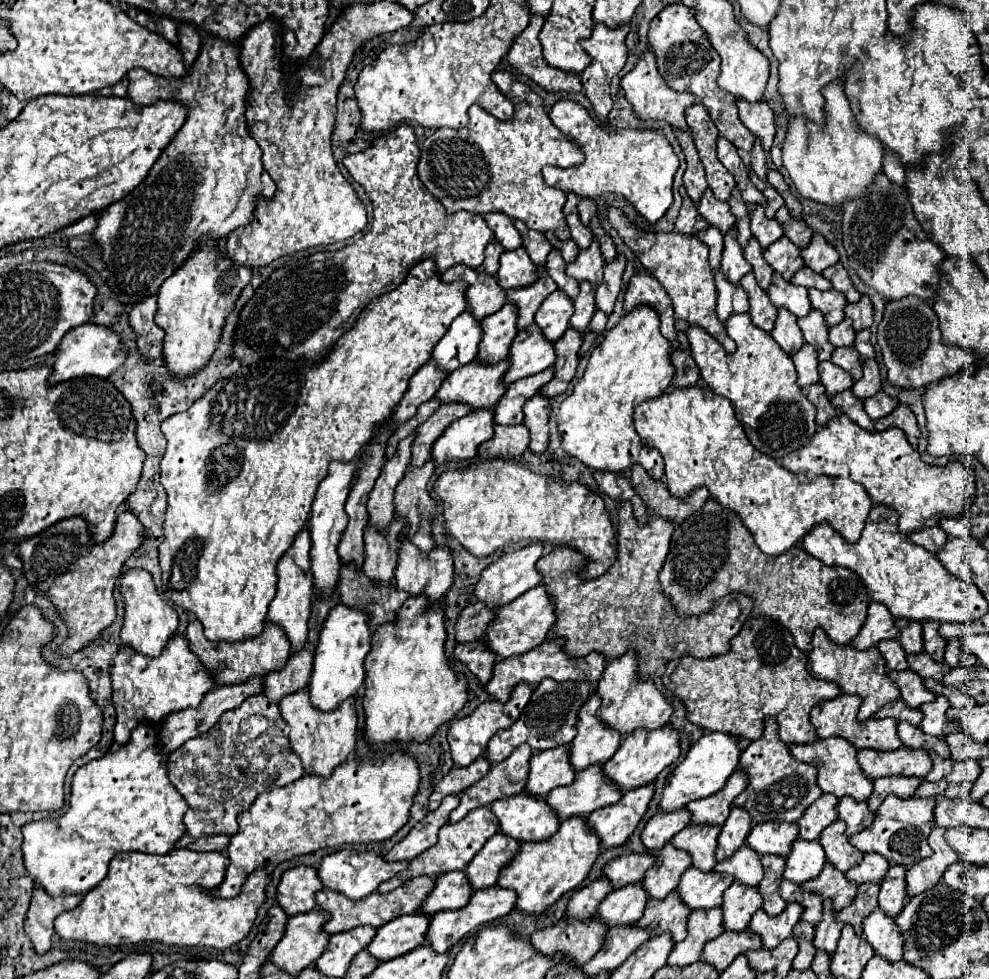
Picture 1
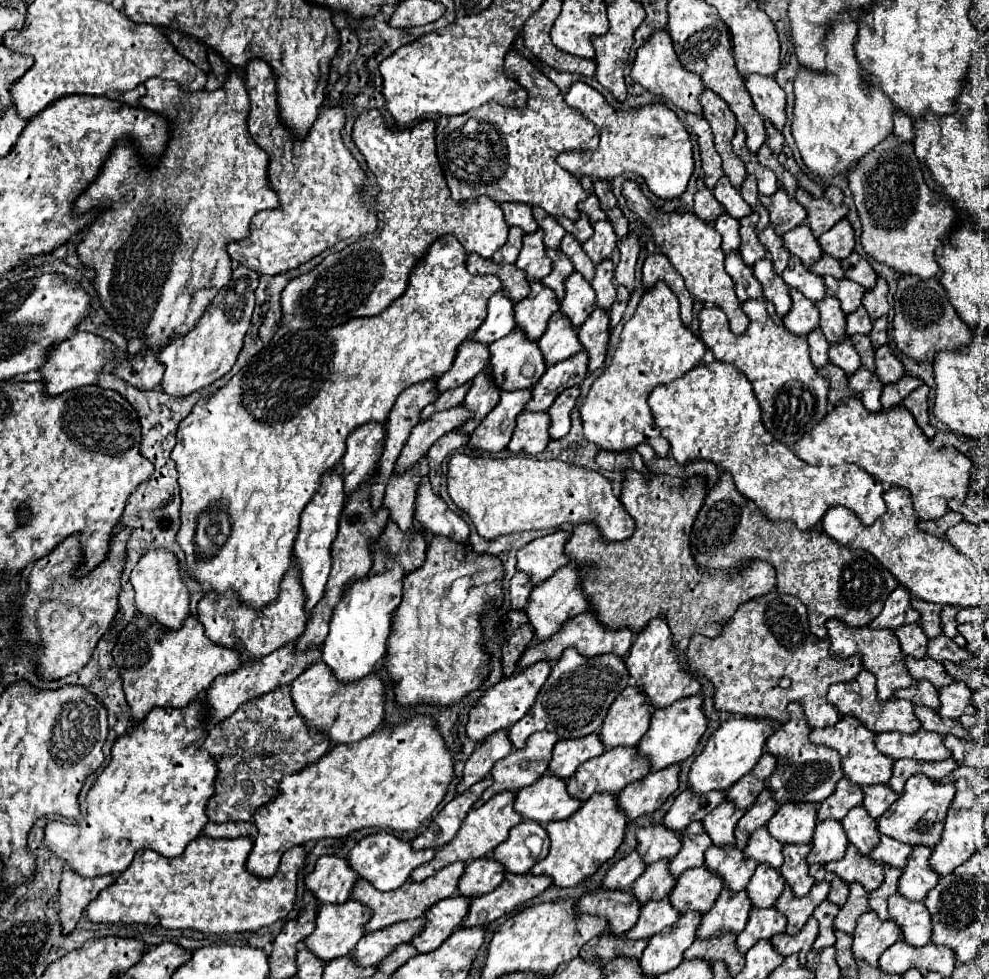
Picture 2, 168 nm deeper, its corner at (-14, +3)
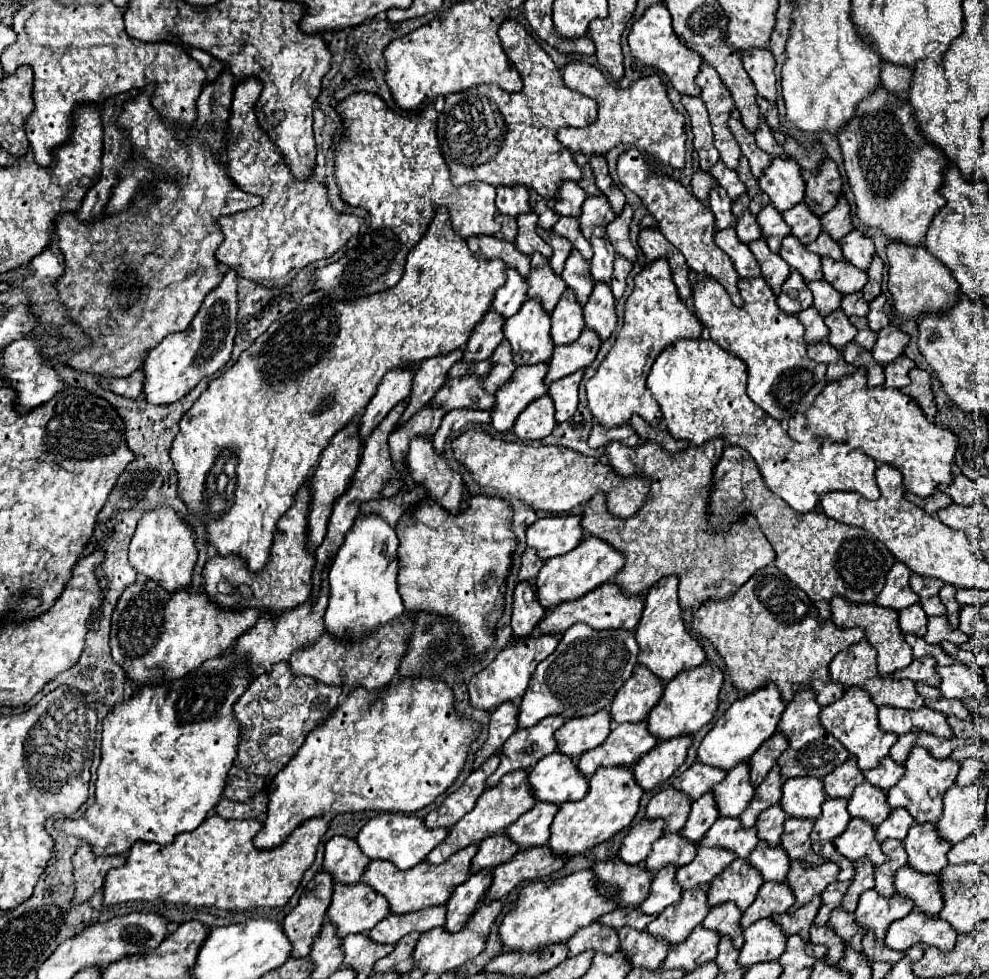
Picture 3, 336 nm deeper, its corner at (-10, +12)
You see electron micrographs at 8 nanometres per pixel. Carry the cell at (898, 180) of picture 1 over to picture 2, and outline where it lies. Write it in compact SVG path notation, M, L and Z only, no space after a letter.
M894 113L894 133L902 141L908 141L908 143L914 141L912 121L910 121L910 117L906 117L906 113Z

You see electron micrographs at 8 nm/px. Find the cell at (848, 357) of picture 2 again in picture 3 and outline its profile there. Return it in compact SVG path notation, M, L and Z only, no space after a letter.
M842 310L832 312L830 316L826 316L824 322L826 322L826 326L830 328L828 342L830 342L836 350L844 350L844 346L854 340L856 328L850 324L850 320L844 316Z

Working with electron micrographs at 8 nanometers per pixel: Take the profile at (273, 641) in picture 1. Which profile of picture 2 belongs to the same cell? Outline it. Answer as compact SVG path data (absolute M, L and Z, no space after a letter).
M292 559L292 569L284 573L284 579L280 583L280 595L262 611L246 607L246 603L242 603L234 591L226 591L222 595L210 591L198 603L198 619L206 627L206 635L214 643L230 649L244 649L250 659L256 659L280 649L290 641L296 641L304 633L308 621L304 603L306 597L302 597L302 585L298 585L298 569L294 569Z

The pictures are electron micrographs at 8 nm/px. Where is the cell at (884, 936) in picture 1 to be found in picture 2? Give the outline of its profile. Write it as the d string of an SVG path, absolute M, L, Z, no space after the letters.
M900 893L888 899L890 919L902 927L902 939L914 947L926 945L932 933L932 917L924 901L906 901Z

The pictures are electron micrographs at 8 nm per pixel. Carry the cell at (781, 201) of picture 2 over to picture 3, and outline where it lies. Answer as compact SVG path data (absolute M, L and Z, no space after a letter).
M790 158L772 160L758 184L762 192L770 196L770 202L778 212L794 208L794 204L800 204L804 198L804 180L800 176L800 168Z

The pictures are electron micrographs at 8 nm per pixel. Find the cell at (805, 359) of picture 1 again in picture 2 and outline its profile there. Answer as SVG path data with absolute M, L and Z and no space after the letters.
M820 329L810 331L808 335L808 345L810 345L810 359L814 363L814 367L822 367L828 363L828 347L830 343L826 341L826 337L820 333Z

